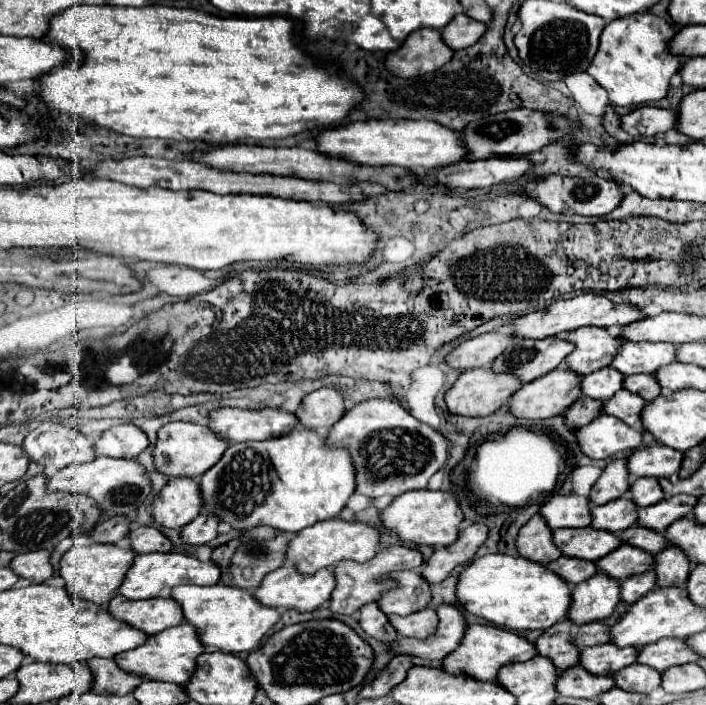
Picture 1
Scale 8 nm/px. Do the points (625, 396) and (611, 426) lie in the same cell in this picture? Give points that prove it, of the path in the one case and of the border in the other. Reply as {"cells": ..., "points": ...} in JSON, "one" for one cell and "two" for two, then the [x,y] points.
{"cells":"two","points":[[603,412],[622,419],[630,427],[642,425]]}

